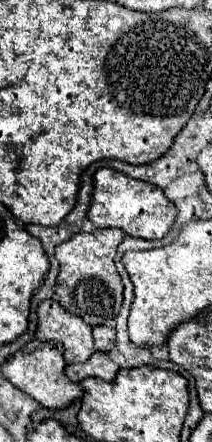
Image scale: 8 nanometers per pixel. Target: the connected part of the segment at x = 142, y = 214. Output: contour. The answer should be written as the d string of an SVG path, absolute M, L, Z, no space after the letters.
M98 169L92 179L92 199L88 219L98 227L118 227L126 235L140 239L162 239L176 217L176 207L168 201L160 187L126 177L114 169Z

